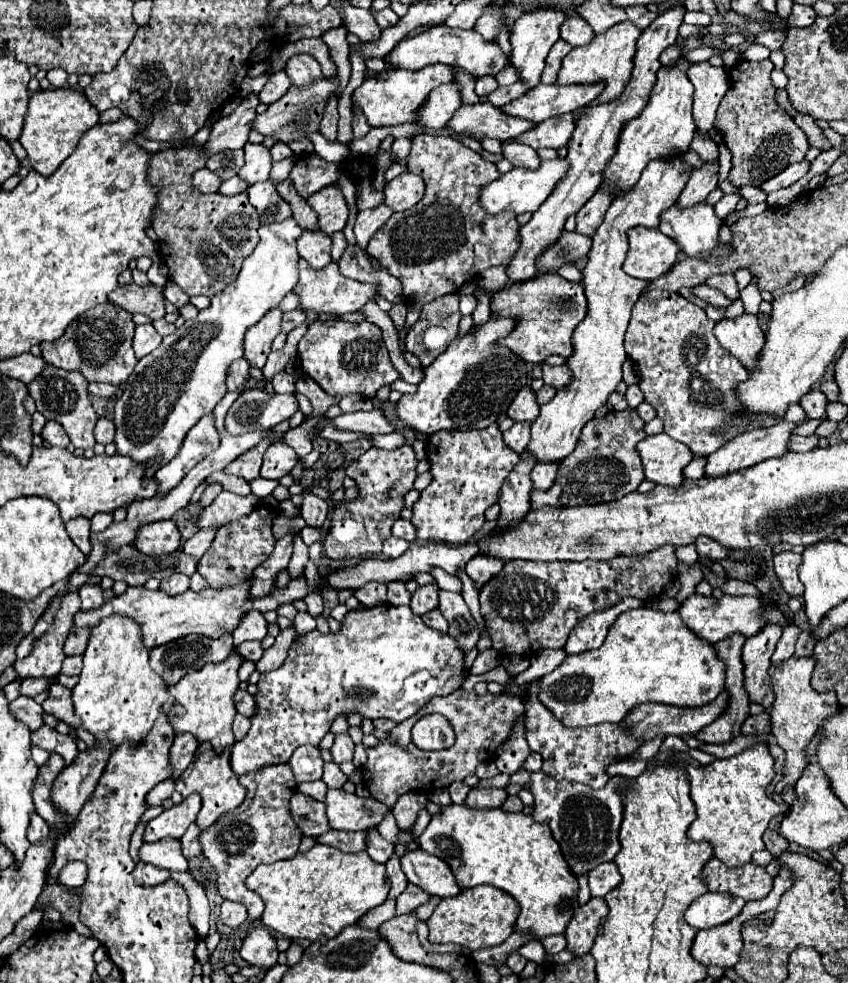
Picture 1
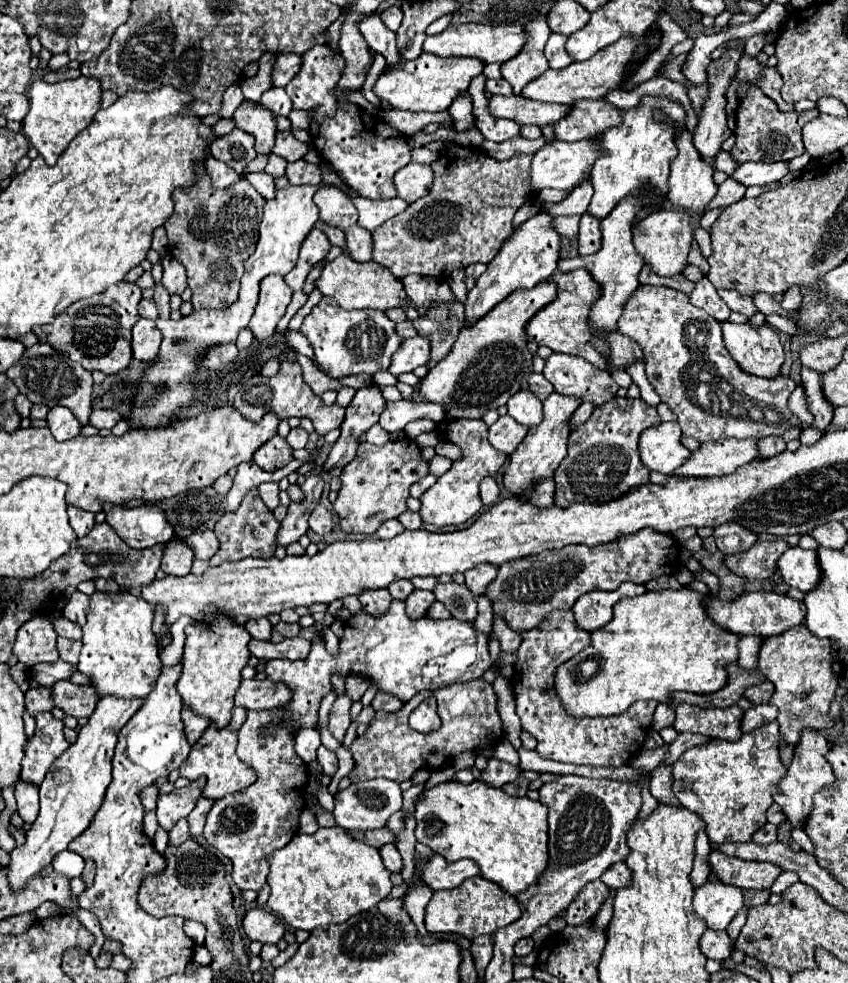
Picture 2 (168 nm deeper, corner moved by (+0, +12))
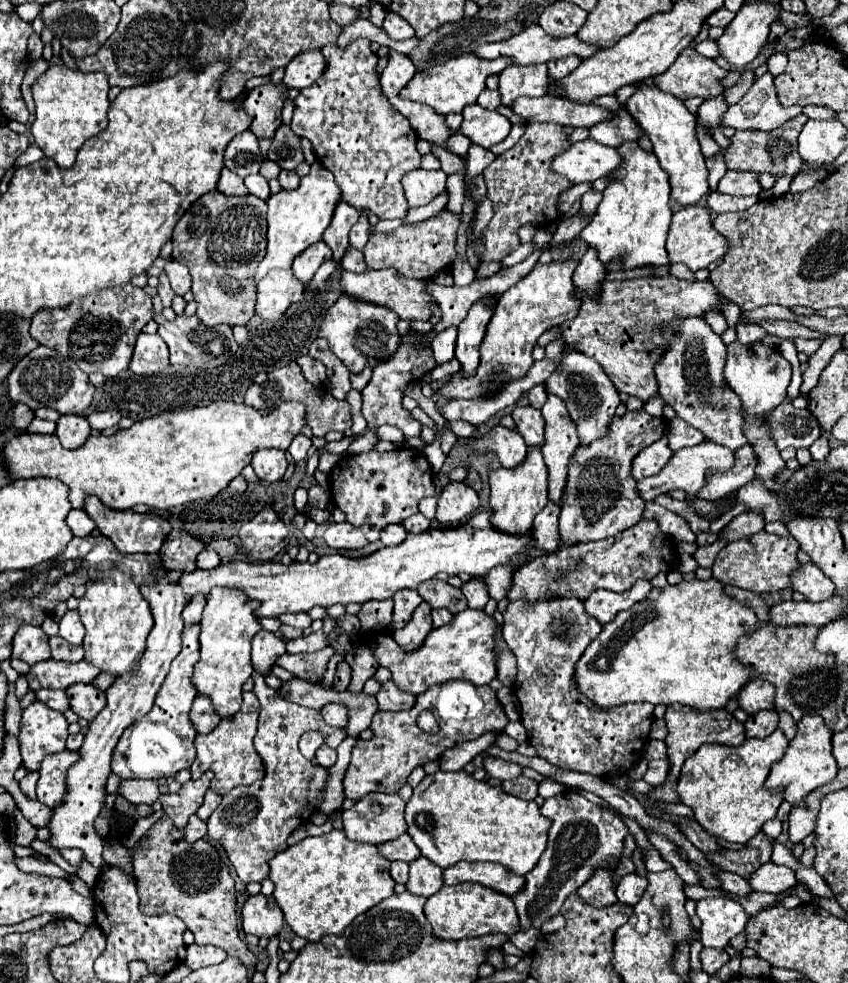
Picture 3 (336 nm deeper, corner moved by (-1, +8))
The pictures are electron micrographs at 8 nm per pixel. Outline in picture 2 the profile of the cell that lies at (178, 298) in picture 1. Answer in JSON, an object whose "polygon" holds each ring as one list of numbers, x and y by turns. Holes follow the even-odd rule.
{"polygon":[[166,255,162,259,162,267,164,267,162,285,166,287,166,291,168,293,182,295,182,291,186,289,186,273,184,273,184,267,172,255]]}

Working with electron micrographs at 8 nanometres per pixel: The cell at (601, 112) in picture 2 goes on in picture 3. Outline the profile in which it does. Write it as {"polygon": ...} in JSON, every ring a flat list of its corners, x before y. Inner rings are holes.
{"polygon":[[621,107,613,119,593,125,589,131,591,139,609,147,619,147,625,141,637,141,643,135,643,131,637,127,637,123,633,121,625,107]]}

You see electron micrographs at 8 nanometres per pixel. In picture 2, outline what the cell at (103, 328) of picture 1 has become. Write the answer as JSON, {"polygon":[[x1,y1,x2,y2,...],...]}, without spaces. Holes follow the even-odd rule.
{"polygon":[[120,281,112,285,108,291,80,299,68,309,64,309,54,323,34,327,40,343,52,345,56,351,66,353,72,361,80,363,86,371,102,371,106,375,114,375,130,365,132,345,130,345,130,329,138,321,138,303,140,303,140,287,134,283]]}

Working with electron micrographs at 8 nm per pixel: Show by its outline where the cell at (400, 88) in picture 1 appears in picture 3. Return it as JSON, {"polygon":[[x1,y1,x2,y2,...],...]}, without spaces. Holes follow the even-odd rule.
{"polygon":[[467,53,467,55,457,57,457,59,449,59,443,65,435,65,431,69,425,69,425,71,415,73,415,77,409,81,409,85,401,91,401,95,405,99,431,105,441,115,461,113,465,105,477,101,479,93,485,89,487,77,489,75,499,75,509,65,513,65,513,59,511,57,499,57,499,59,487,61,487,59,477,57,475,53]]}

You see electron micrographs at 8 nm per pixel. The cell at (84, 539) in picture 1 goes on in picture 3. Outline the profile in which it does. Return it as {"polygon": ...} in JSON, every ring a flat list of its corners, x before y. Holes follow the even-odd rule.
{"polygon":[[71,509,67,515,67,527,75,537,87,537,95,529,95,521,83,509]]}

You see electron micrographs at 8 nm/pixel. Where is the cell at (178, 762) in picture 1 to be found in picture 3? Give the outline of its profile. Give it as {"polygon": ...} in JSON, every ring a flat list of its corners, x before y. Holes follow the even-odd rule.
{"polygon":[[197,695,191,709,191,721,199,733,211,733,219,725,221,717,213,713,213,705,209,705,209,697]]}

